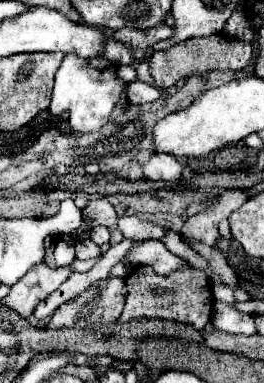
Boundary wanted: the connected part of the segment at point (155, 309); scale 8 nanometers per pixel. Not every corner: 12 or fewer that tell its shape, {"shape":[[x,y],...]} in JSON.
{"shape":[[141,265],[125,279],[119,323],[163,319],[201,331],[213,295],[205,271],[165,277]]}

